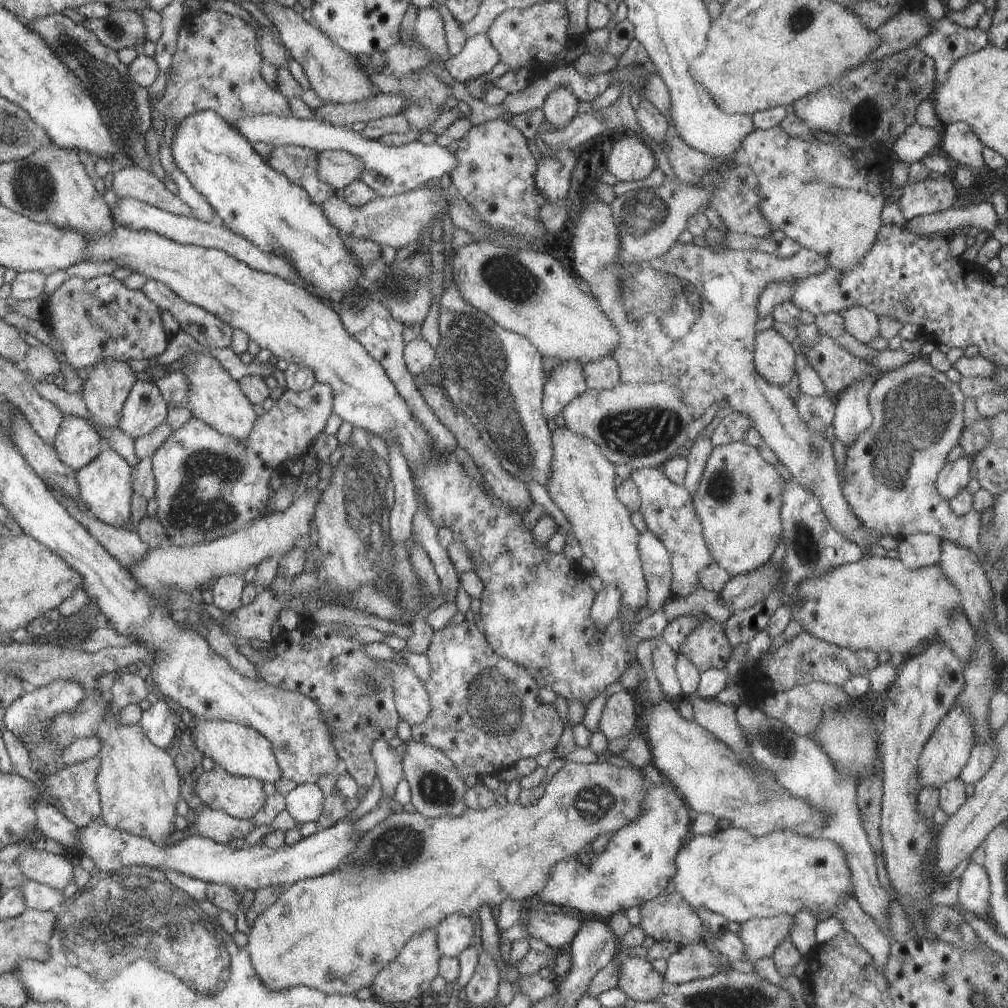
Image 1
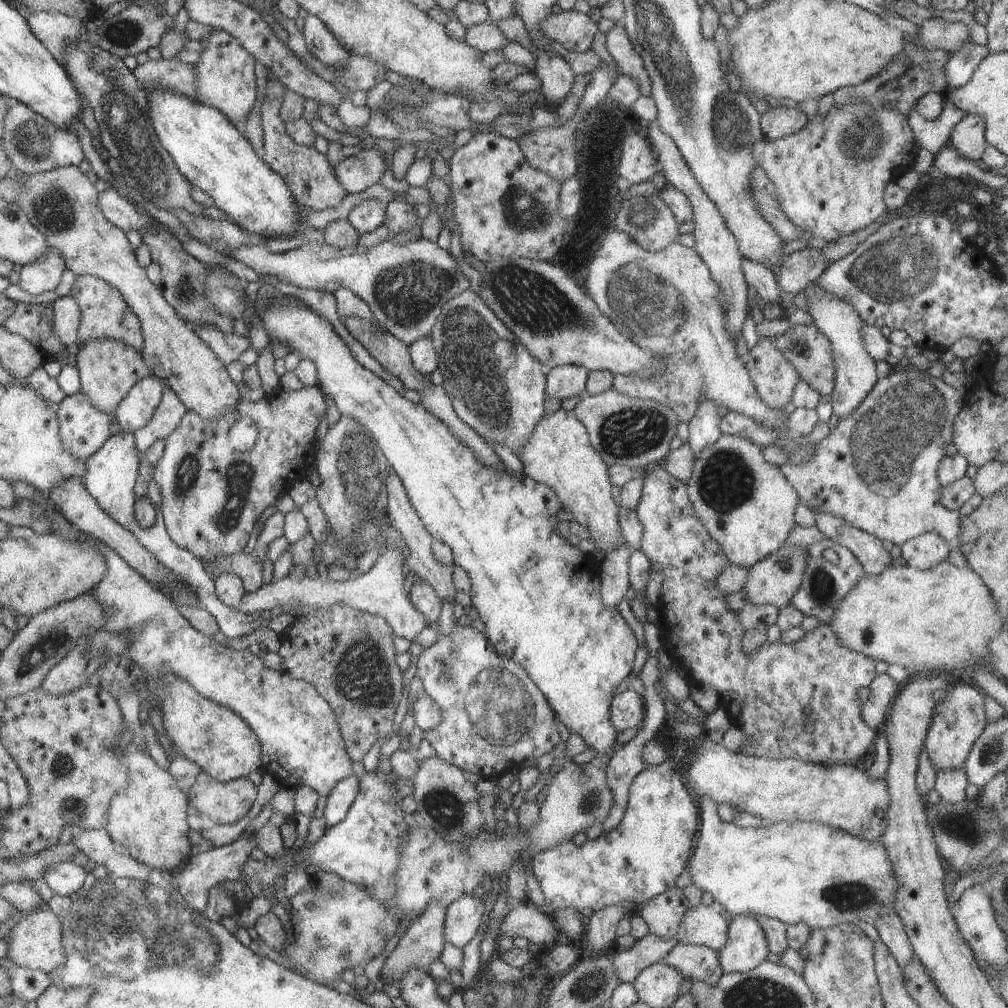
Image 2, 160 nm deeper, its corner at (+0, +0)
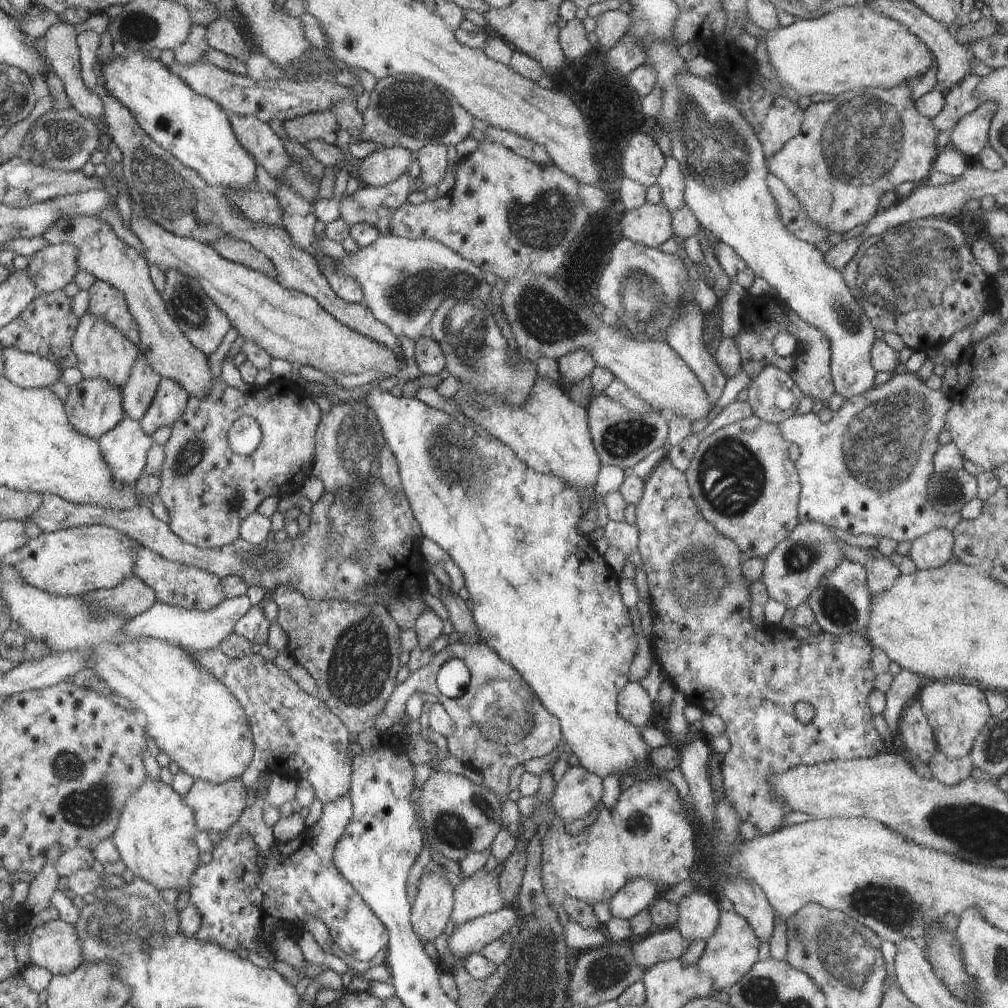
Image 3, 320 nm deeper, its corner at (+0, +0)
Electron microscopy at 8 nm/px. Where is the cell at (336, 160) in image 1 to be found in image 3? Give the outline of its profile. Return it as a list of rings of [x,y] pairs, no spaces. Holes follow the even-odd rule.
[[[404,147],[378,148],[360,160],[357,167],[359,180],[368,187],[386,186],[408,173],[413,159],[414,154]]]

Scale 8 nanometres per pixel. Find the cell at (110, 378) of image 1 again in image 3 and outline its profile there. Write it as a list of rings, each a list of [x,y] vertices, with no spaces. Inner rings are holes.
[[[86,311],[81,316],[71,345],[77,358],[77,367],[84,379],[106,379],[120,388],[127,383],[139,353],[139,348],[115,326],[108,324],[98,315],[92,315],[90,311]]]

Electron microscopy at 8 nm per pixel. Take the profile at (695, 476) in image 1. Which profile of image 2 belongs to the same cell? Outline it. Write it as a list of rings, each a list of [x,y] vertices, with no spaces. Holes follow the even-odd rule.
[[[706,395],[697,404],[697,411],[688,423],[689,437],[686,443],[691,446],[695,458],[706,447],[713,445],[720,437],[721,417],[718,415],[717,404]]]

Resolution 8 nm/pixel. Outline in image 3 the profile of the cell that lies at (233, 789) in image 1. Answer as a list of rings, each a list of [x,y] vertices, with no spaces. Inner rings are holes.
[[[196,779],[189,792],[182,796],[193,811],[198,830],[208,834],[226,832],[247,807],[247,788],[242,779],[230,779],[215,785]]]

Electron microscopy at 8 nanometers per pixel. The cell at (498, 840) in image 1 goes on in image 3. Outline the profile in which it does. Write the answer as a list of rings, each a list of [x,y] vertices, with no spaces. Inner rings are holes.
[[[580,765],[568,767],[552,798],[555,816],[565,824],[585,817],[601,801],[603,780]]]

